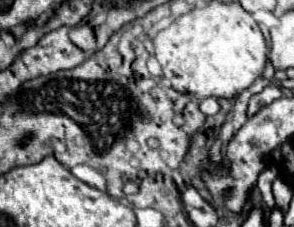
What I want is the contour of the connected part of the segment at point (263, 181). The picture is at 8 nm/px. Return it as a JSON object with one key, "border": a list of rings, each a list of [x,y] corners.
{"border":[[[268,167],[266,171],[260,173],[258,177],[258,189],[262,193],[262,199],[266,203],[266,207],[272,211],[274,209],[274,195],[272,195],[272,181],[278,177],[278,171],[274,167]]]}

